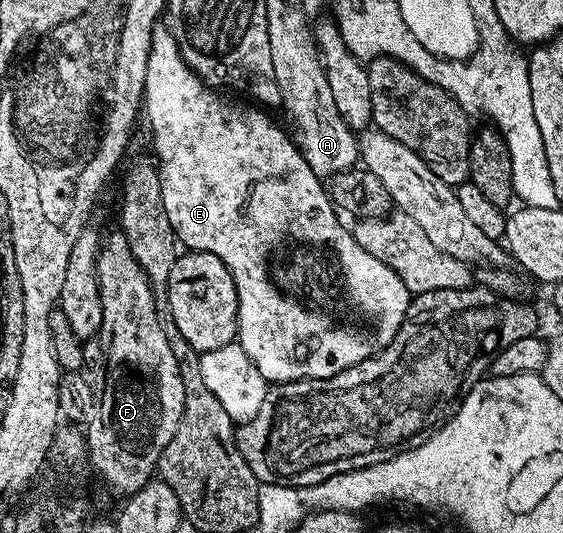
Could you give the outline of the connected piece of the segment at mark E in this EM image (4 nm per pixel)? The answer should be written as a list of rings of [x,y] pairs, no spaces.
[[[155,28],[152,32],[152,40],[150,41],[150,55],[148,56],[148,68],[146,69],[146,88],[144,91],[144,114],[146,110],[146,118],[150,121],[150,130],[154,133],[154,151],[153,157],[156,159],[158,175],[160,176],[160,192],[164,196],[164,212],[168,212],[168,224],[172,224],[174,229],[174,237],[179,243],[182,242],[183,247],[190,250],[203,250],[204,252],[212,252],[212,256],[220,256],[220,260],[224,260],[224,264],[228,268],[228,272],[232,276],[232,280],[236,284],[236,292],[238,293],[238,332],[236,335],[237,345],[244,348],[244,352],[252,360],[252,364],[256,364],[256,368],[260,372],[260,376],[264,376],[267,383],[277,384],[282,382],[304,381],[306,378],[328,378],[336,376],[337,373],[356,365],[365,358],[372,358],[374,354],[385,349],[387,345],[396,336],[401,328],[402,322],[406,318],[411,308],[412,295],[410,289],[404,284],[404,280],[400,280],[400,276],[396,276],[396,272],[392,272],[392,268],[388,268],[388,264],[380,264],[380,260],[376,260],[376,256],[364,252],[364,248],[360,248],[360,244],[356,244],[354,235],[349,225],[342,226],[343,219],[340,217],[339,211],[336,209],[333,202],[330,201],[330,195],[327,187],[324,185],[323,179],[319,178],[316,172],[312,172],[312,168],[308,168],[308,160],[304,160],[302,151],[299,150],[297,141],[289,133],[286,134],[269,118],[265,109],[259,108],[257,105],[249,104],[245,106],[242,102],[229,102],[226,98],[221,98],[218,95],[217,89],[211,88],[191,70],[190,65],[182,58],[180,48],[176,44],[176,40],[170,35],[169,29]]]

